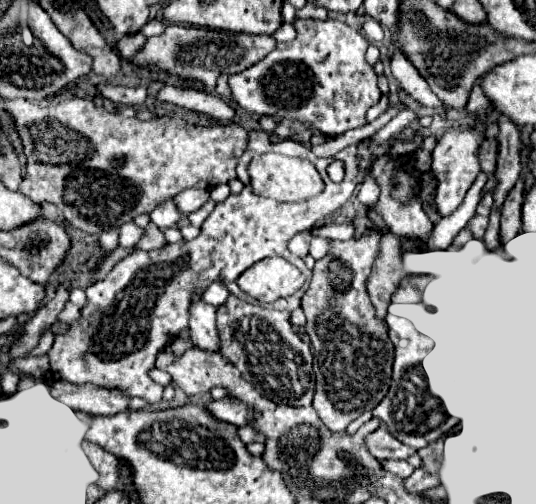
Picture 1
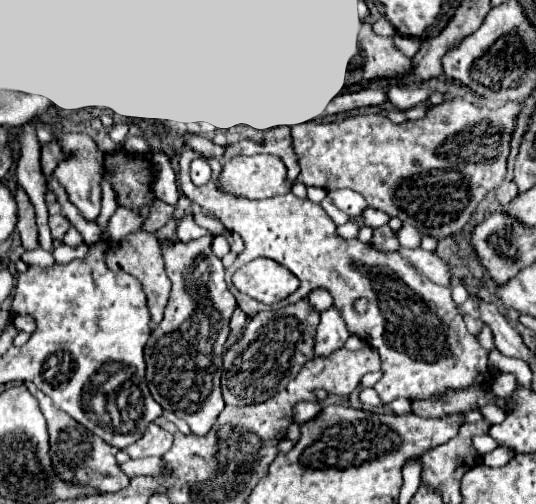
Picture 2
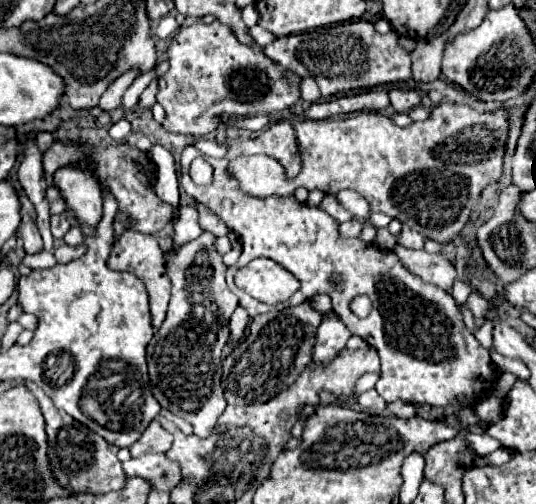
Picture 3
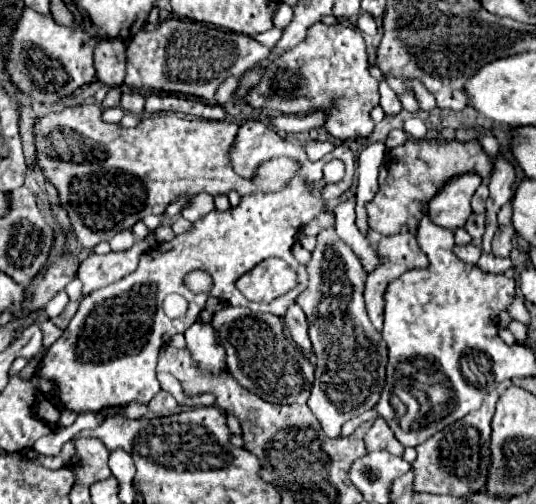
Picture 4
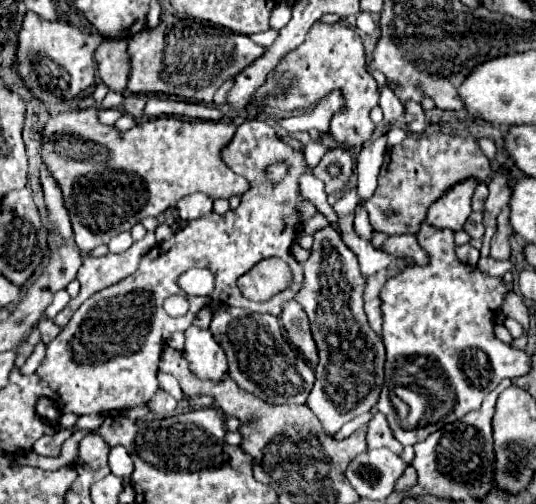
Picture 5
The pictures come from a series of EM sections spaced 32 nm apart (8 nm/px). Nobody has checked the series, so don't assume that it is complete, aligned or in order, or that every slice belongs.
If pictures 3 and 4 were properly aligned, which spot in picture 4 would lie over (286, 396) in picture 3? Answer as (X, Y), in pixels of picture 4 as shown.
(249, 396)

